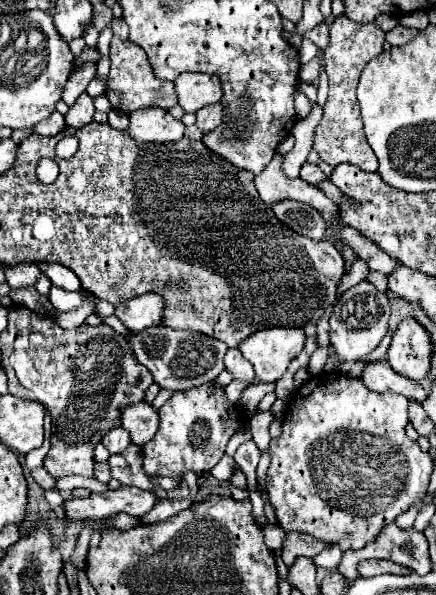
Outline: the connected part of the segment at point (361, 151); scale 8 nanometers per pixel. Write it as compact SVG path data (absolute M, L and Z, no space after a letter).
M338 16L330 26L330 42L324 50L330 90L328 90L328 100L324 104L324 116L316 128L316 138L314 138L314 150L320 154L320 160L324 160L330 166L348 162L362 168L364 172L378 170L378 160L364 136L360 104L356 100L356 86L364 66L372 58L384 52L382 44L384 44L384 32L376 24L356 24L346 16Z

